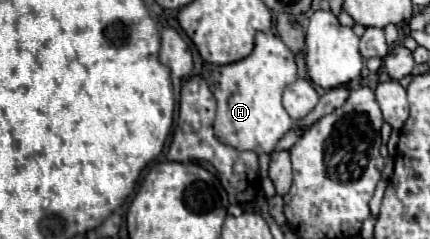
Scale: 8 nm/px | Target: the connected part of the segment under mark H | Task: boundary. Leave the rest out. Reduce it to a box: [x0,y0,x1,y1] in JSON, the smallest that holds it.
[202,32,296,154]

